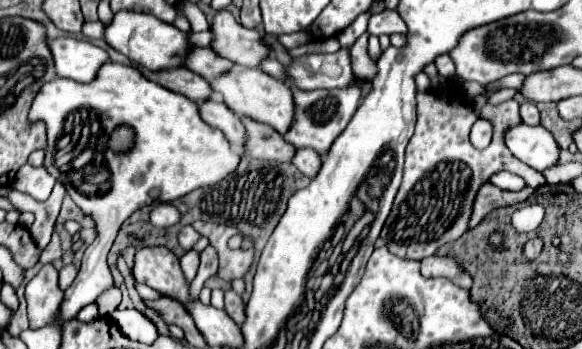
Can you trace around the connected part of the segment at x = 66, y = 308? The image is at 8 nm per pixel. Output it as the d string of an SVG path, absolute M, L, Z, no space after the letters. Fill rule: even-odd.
M114 62L100 68L96 82L90 84L66 78L44 84L32 102L30 120L44 120L48 128L44 166L56 180L80 192L72 196L72 200L84 214L94 218L98 228L96 240L84 252L78 276L64 292L62 320L74 318L80 308L96 302L98 296L114 286L106 256L122 222L136 212L136 208L174 202L196 188L216 186L240 164L240 154L232 150L218 128L202 120L196 102L148 80L138 68ZM116 124L130 124L138 134L134 148L122 156L114 156L106 148L108 134ZM88 166L106 168L110 172L108 182L102 184L102 176L94 176L92 186L82 190L80 184L86 180Z

